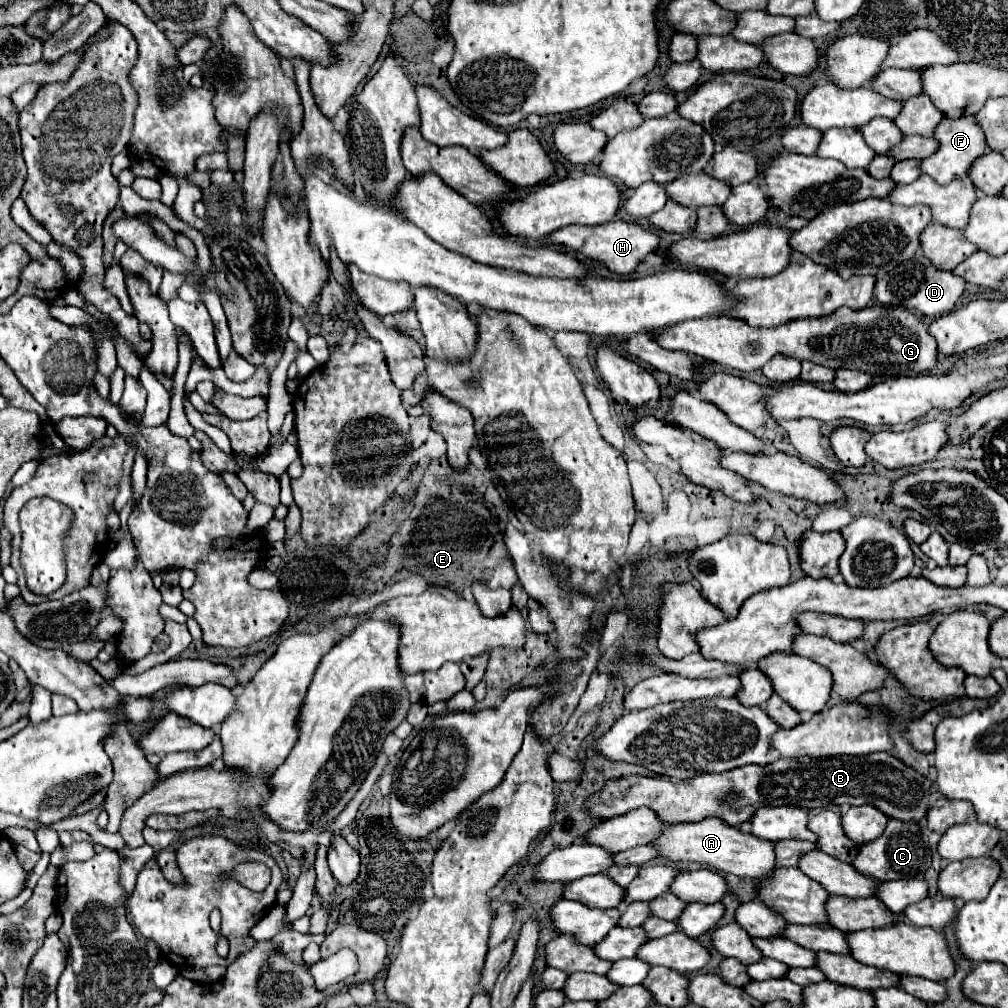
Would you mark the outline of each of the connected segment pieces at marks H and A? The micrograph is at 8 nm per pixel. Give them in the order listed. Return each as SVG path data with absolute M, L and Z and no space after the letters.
M614 220L608 224L600 226L566 226L562 230L556 230L546 238L546 244L562 244L570 250L582 252L586 258L598 260L606 264L612 272L616 274L630 274L646 260L648 254L656 252L660 246L660 234L652 228L642 228L640 224L634 222L624 222L624 220Z
M706 818L702 822L688 824L672 824L666 826L662 836L654 842L662 856L670 860L686 860L700 862L720 872L730 872L742 878L766 878L776 870L776 852L772 850L772 842L756 838L754 834L746 834L738 828L720 822L718 818Z

